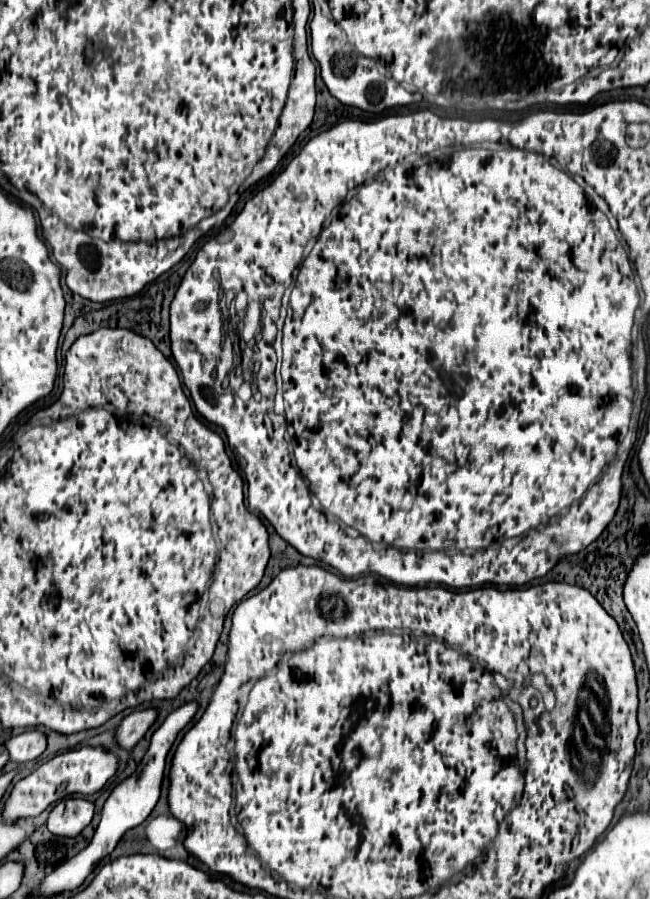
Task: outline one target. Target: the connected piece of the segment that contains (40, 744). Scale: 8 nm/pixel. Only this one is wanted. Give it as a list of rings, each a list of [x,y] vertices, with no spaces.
[[[29,730],[19,736],[9,738],[5,742],[5,748],[9,752],[9,760],[21,764],[21,762],[29,762],[41,756],[43,750],[47,748],[47,742],[45,742],[45,734],[41,734],[39,730]]]

